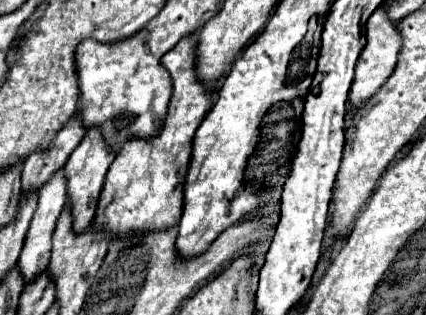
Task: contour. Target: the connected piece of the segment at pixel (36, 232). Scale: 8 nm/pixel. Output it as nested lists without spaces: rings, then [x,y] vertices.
[[[58,170],[56,174],[50,176],[50,180],[46,182],[46,186],[42,186],[42,190],[38,192],[40,198],[38,198],[38,210],[30,222],[30,230],[28,230],[28,236],[26,236],[26,242],[24,242],[24,248],[22,248],[22,254],[18,258],[18,266],[24,274],[24,282],[28,284],[34,276],[38,276],[40,272],[46,270],[48,262],[50,262],[50,250],[52,250],[52,232],[54,232],[54,226],[56,226],[56,220],[58,220],[58,214],[62,212],[62,206],[66,204],[66,176],[64,176],[64,170]]]

